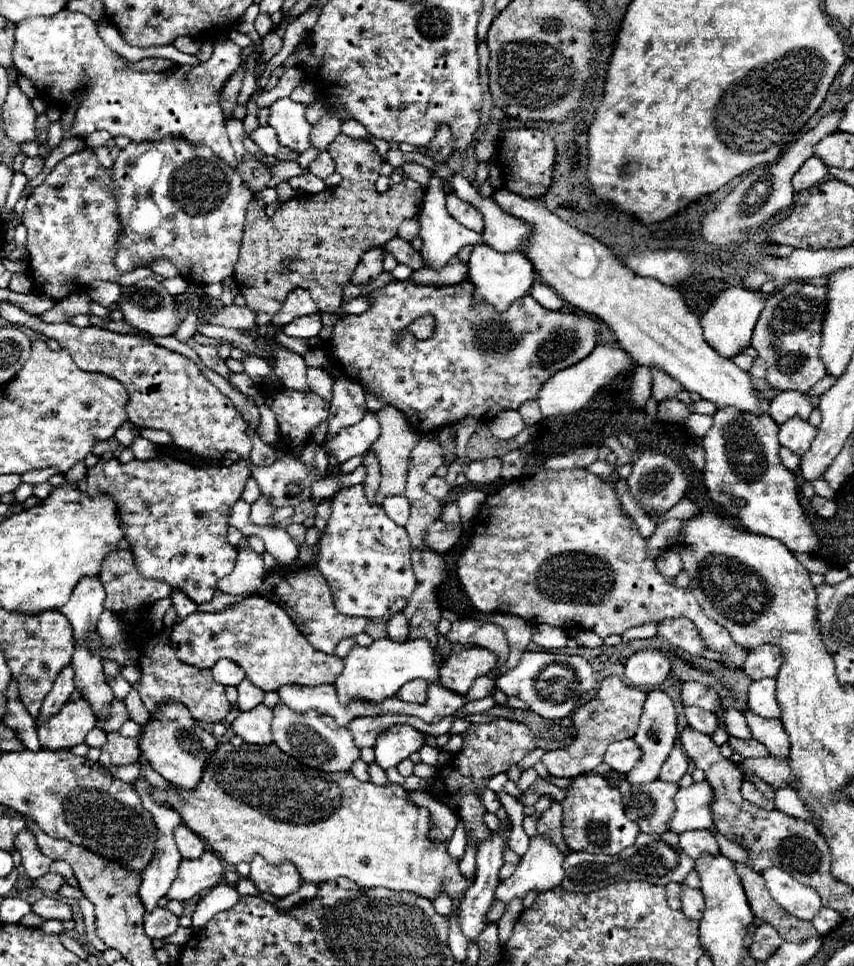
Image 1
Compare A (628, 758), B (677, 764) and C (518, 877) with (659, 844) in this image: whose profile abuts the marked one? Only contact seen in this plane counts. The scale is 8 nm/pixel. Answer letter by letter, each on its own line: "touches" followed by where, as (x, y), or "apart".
A: apart
B: apart
C: touches (563, 871)

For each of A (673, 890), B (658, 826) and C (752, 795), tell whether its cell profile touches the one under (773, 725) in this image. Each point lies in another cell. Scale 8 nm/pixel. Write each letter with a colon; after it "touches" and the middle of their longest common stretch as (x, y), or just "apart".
A: apart
B: apart
C: apart

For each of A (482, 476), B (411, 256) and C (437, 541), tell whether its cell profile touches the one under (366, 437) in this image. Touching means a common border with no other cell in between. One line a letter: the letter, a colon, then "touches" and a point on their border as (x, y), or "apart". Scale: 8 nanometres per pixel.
A: apart
B: apart
C: apart

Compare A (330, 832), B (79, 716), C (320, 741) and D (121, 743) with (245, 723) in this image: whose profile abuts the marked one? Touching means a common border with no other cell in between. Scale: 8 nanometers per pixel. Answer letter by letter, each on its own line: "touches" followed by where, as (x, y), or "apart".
A: touches (257, 743)
B: apart
C: touches (272, 724)
D: apart

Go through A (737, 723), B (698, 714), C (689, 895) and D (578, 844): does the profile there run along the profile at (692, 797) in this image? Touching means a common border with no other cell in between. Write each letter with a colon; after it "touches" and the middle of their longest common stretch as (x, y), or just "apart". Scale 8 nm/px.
A: apart
B: apart
C: apart
D: apart

